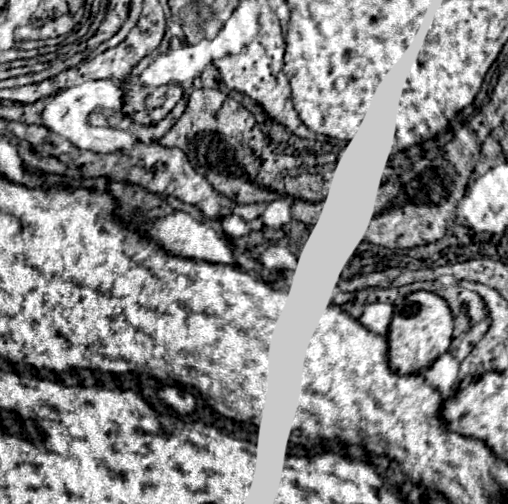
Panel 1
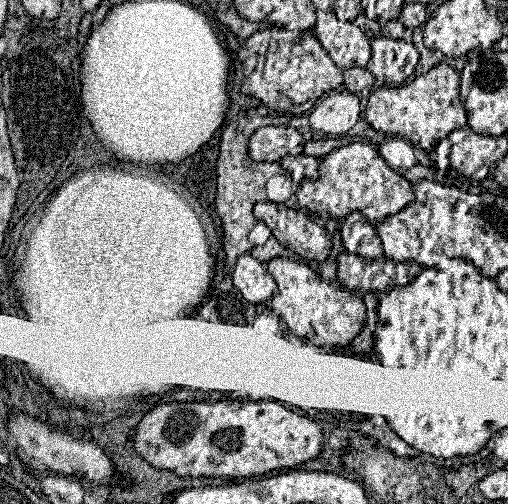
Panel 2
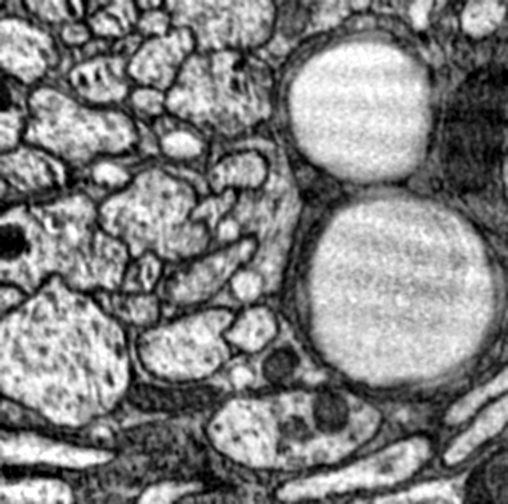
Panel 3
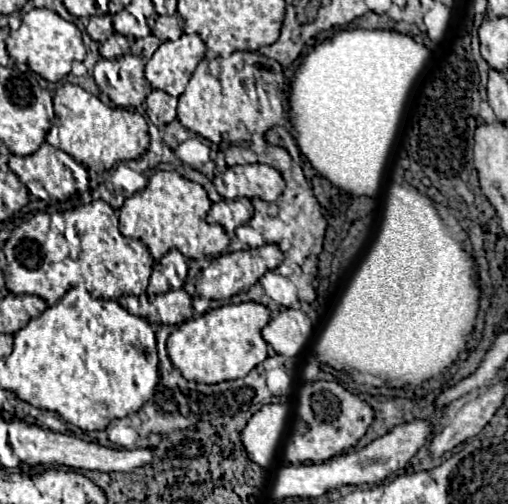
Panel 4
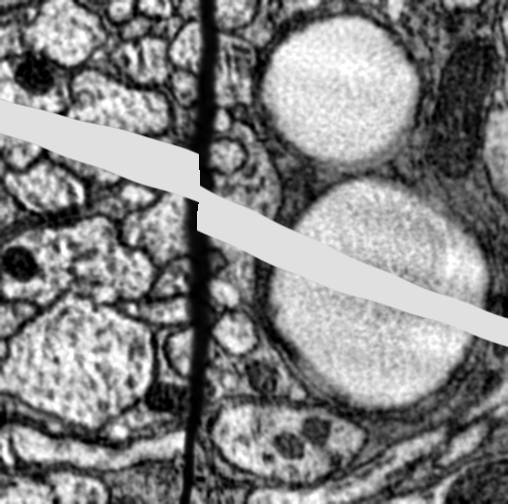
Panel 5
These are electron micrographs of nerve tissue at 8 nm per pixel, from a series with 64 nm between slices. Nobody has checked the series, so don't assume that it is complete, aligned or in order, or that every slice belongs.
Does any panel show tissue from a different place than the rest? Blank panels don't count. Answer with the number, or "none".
1

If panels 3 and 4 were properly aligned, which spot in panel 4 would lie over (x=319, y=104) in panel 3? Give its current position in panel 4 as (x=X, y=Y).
(x=336, y=107)

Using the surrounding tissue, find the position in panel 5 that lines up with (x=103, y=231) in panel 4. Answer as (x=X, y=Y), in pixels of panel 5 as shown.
(x=100, y=243)

